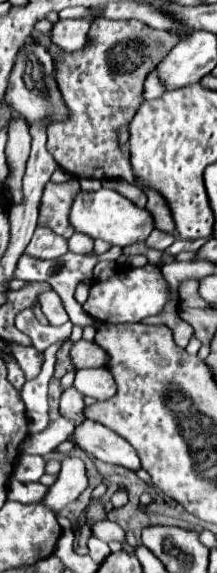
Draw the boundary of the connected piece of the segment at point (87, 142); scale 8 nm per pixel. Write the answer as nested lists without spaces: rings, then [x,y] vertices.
[[[104,17],[94,19],[90,33],[92,43],[86,45],[84,49],[66,55],[58,47],[48,45],[48,51],[52,57],[58,59],[58,69],[56,69],[56,79],[58,87],[62,91],[64,103],[68,107],[68,119],[62,123],[52,123],[48,127],[48,151],[56,159],[56,163],[66,169],[74,177],[94,177],[94,179],[124,179],[134,183],[134,173],[130,167],[130,159],[120,151],[118,141],[116,141],[116,129],[126,125],[134,113],[138,111],[142,103],[142,87],[144,79],[148,77],[150,71],[168,55],[168,51],[182,41],[182,37],[176,37],[174,33],[168,31],[158,31],[152,29],[140,21],[110,21]]]

